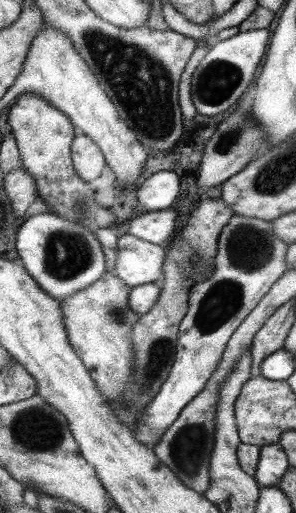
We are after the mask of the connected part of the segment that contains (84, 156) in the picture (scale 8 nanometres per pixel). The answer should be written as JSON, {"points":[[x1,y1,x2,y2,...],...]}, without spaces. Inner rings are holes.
{"points":[[82,132,76,133,73,137,70,161,74,173,84,182,99,177,105,163,100,149]]}

